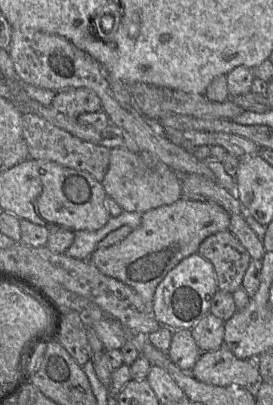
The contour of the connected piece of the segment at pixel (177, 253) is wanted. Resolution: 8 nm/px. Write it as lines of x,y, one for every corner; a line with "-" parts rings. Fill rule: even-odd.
182,196
172,204
162,205
142,214
138,227
121,241
108,248
96,248
89,260
103,274
134,288
146,302
152,302
157,285
180,261
197,253
201,242
211,234
228,230
230,217
227,211
213,202
195,201

